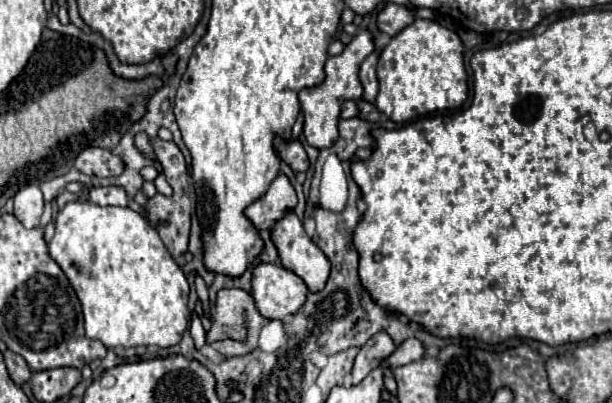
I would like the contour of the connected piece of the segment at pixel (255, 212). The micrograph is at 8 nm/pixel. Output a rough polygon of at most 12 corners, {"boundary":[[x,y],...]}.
{"boundary":[[286,176],[246,208],[256,230],[268,230],[296,206]]}

